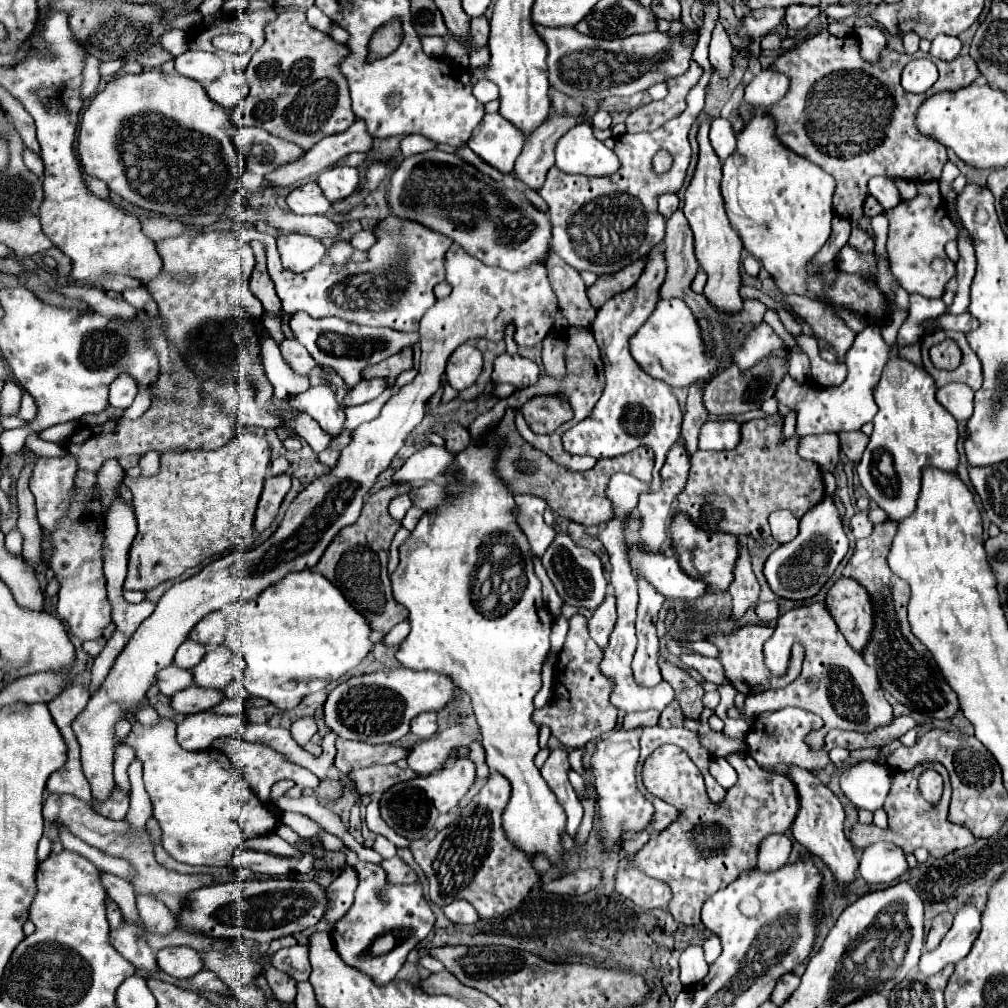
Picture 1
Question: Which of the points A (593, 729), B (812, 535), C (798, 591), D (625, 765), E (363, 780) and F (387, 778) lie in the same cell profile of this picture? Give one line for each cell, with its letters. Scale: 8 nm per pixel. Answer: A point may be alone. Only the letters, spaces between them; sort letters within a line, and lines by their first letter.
A
B C
D
E F

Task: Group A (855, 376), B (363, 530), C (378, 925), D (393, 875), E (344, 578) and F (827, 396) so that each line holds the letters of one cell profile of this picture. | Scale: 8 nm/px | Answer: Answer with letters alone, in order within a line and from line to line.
A F
B E
C
D

